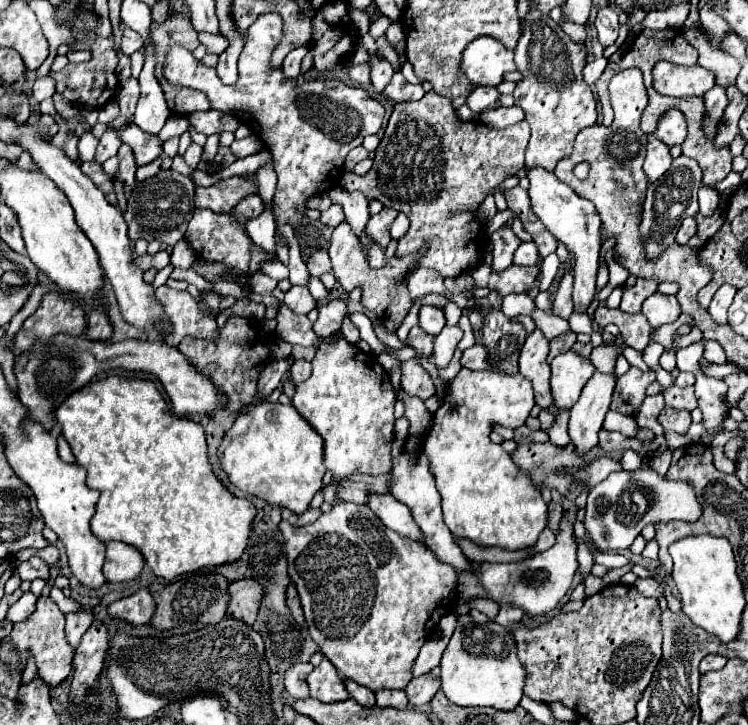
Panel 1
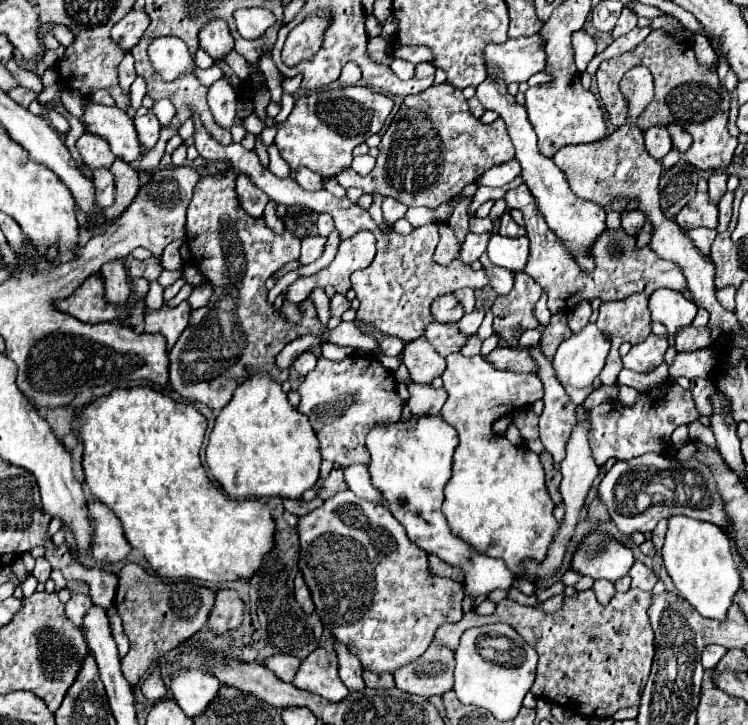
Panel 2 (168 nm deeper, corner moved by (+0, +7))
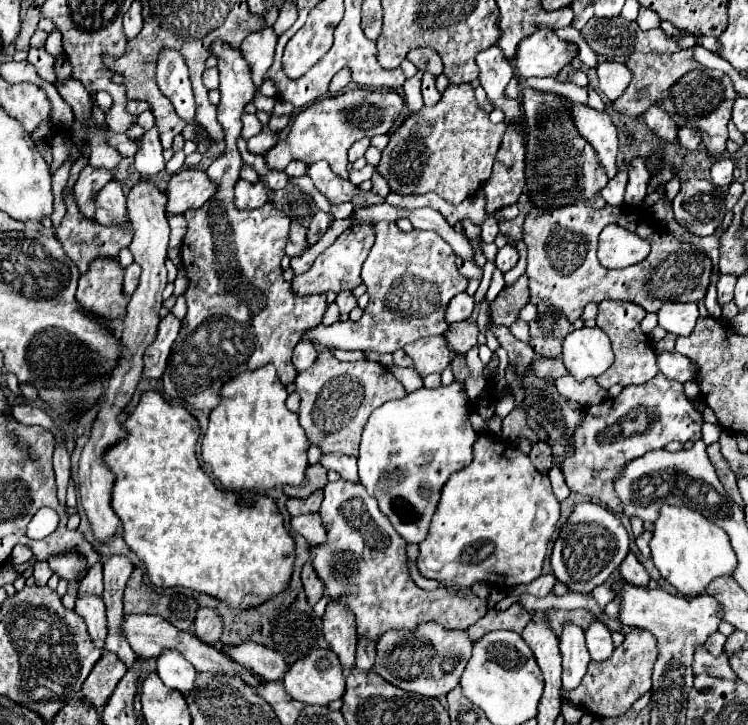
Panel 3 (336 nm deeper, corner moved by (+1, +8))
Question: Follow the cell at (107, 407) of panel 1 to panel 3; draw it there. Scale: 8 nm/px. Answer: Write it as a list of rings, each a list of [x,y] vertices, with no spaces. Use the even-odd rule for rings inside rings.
[[[144,391],[122,429],[126,431],[124,441],[120,439],[104,451],[104,463],[114,473],[112,509],[122,519],[124,541],[146,565],[156,587],[188,587],[224,599],[230,607],[246,609],[288,585],[294,567],[294,539],[286,531],[274,499],[256,491],[242,497],[214,487],[196,457],[200,425],[190,411],[166,403],[156,391]]]

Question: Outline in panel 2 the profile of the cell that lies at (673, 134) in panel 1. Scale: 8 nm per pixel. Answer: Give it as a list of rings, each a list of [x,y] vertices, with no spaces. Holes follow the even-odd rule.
[[[669,124],[667,130],[669,130],[671,138],[673,138],[673,146],[675,146],[679,152],[685,152],[685,150],[691,146],[693,138],[691,138],[681,126],[677,126],[677,124]]]

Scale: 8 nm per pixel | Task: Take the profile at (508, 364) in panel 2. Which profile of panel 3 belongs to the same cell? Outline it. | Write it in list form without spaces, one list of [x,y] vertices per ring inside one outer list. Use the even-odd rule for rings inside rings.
[[[536,357],[536,359],[532,361],[532,365],[530,365],[530,371],[532,371],[532,375],[536,375],[536,377],[554,377],[554,379],[558,379],[558,377],[562,377],[562,375],[568,373],[566,367],[562,365],[562,359],[560,359],[560,357],[556,357],[556,359]]]

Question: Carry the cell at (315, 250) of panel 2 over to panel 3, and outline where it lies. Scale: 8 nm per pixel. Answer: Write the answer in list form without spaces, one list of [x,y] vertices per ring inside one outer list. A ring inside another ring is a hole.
[[[292,221],[290,239],[286,245],[286,255],[288,257],[300,257],[304,251],[306,251],[306,229],[302,225],[298,225],[296,221]]]

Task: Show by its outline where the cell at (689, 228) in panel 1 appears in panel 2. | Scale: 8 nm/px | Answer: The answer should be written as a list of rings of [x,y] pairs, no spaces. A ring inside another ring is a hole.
[[[699,178],[697,182],[697,196],[681,208],[681,212],[675,216],[675,222],[681,228],[717,228],[717,204],[709,200],[707,192],[707,180]]]

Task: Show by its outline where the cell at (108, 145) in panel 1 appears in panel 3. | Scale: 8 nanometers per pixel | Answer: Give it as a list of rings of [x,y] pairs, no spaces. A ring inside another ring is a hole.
[[[86,163],[86,167],[80,171],[80,177],[74,185],[74,195],[80,211],[84,211],[86,217],[92,217],[92,197],[104,187],[108,181],[112,181],[112,173],[108,169],[98,169]]]

